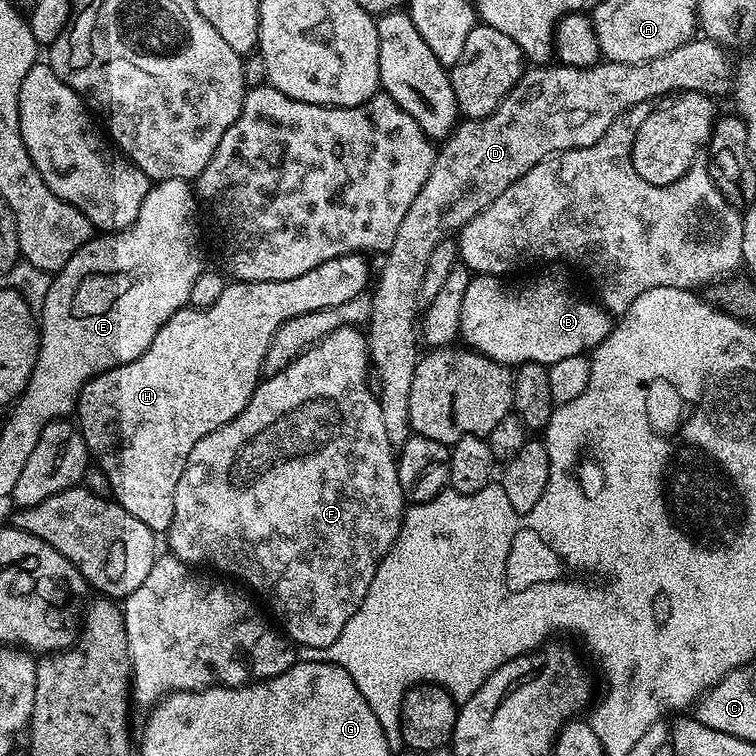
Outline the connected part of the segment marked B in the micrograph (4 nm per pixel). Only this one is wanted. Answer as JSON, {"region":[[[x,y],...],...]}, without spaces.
{"region":[[[473,275],[466,286],[466,298],[462,298],[460,336],[473,352],[480,352],[500,364],[519,366],[538,362],[553,364],[562,358],[574,358],[591,353],[612,333],[614,320],[599,303],[583,300],[570,285],[556,276],[540,276],[536,284],[508,284],[499,276]]]}

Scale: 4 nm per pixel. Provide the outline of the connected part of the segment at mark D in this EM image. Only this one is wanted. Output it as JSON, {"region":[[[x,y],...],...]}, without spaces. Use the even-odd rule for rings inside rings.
{"region":[[[694,38],[688,44],[678,46],[678,50],[670,50],[670,54],[662,54],[653,60],[637,64],[613,64],[601,62],[592,68],[565,68],[563,66],[532,66],[521,76],[520,81],[508,91],[505,100],[481,120],[461,119],[452,129],[447,140],[439,145],[434,162],[430,166],[430,178],[422,182],[422,190],[418,190],[418,198],[410,202],[410,210],[406,210],[406,218],[402,218],[402,226],[398,226],[398,234],[394,234],[394,242],[389,246],[383,257],[384,265],[380,268],[380,277],[375,277],[374,287],[370,292],[372,312],[366,321],[368,338],[368,355],[374,376],[380,379],[378,399],[382,410],[382,422],[386,429],[386,438],[394,446],[406,443],[413,435],[410,426],[410,386],[414,382],[414,370],[418,359],[418,313],[422,308],[422,274],[426,274],[426,261],[430,259],[430,250],[438,246],[438,242],[459,233],[470,218],[474,218],[482,210],[502,194],[526,170],[530,170],[538,162],[557,152],[565,152],[571,148],[594,146],[610,126],[617,123],[627,108],[635,104],[644,104],[655,96],[668,98],[682,92],[703,92],[706,96],[719,98],[724,91],[734,84],[734,68],[728,65],[725,49],[707,38]]]}

